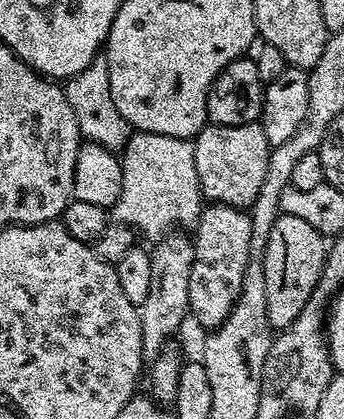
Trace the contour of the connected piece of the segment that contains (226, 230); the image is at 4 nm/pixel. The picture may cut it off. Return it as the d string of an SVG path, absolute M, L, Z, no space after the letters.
M212 202L200 210L194 230L195 255L189 272L189 314L206 328L214 328L229 316L245 280L245 268L253 260L251 215L238 206Z

